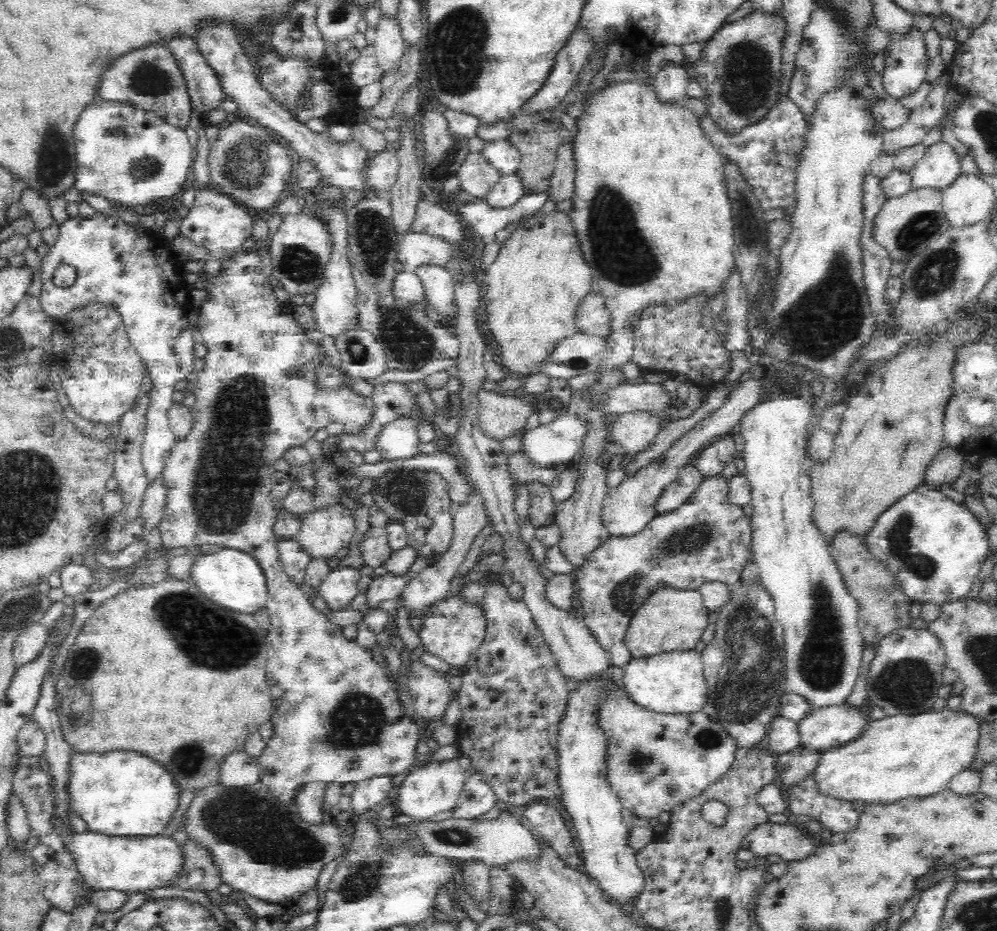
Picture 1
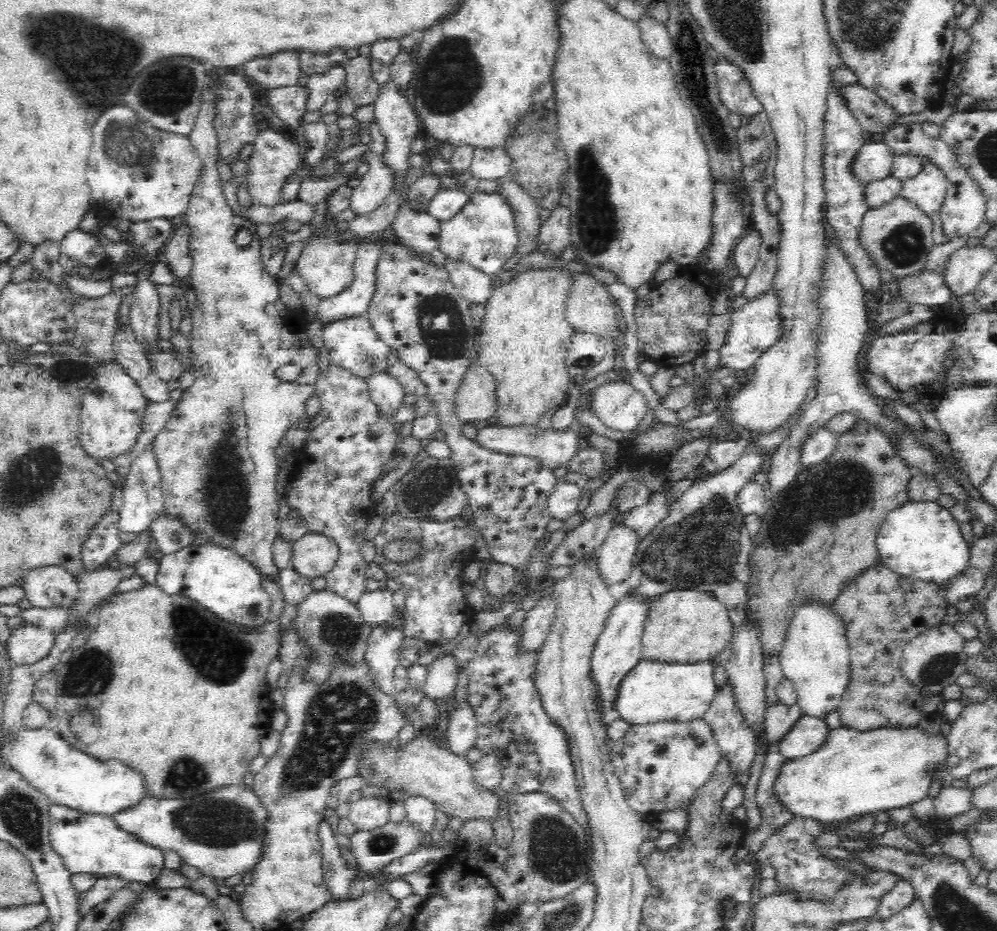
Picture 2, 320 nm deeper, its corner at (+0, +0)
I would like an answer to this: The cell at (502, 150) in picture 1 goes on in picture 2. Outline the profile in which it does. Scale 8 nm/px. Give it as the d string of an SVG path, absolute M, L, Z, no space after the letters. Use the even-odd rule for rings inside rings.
M505 145L488 148L474 149L473 160L469 170L474 178L482 180L497 180L510 173L511 157Z

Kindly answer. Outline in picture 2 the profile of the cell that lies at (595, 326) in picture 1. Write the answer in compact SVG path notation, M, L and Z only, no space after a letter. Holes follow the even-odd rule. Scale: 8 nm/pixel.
M575 273L576 280L566 306L566 319L576 333L605 336L608 341L618 336L617 309L607 286L584 273Z

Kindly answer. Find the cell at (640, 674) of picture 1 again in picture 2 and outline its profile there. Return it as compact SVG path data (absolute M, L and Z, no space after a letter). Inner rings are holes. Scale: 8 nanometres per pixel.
M644 661L622 680L617 697L618 717L632 725L703 719L717 691L712 662L678 664Z

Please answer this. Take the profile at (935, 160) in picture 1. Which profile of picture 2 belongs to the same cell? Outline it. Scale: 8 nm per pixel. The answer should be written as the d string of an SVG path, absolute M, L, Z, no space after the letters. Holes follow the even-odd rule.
M933 163L924 164L920 173L903 182L899 197L918 205L933 221L933 241L935 244L950 242L943 230L941 208L949 188L946 175Z

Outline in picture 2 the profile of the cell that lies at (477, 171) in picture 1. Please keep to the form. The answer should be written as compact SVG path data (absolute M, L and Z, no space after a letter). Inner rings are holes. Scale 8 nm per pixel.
M510 176L496 180L496 193L508 202L514 215L515 226L520 243L517 249L519 257L539 250L540 220L539 208L534 200Z

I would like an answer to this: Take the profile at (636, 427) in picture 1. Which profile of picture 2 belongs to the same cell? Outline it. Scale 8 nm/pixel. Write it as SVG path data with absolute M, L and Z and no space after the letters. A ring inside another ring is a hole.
M623 381L595 388L589 406L604 425L618 432L635 431L648 409L643 394Z

